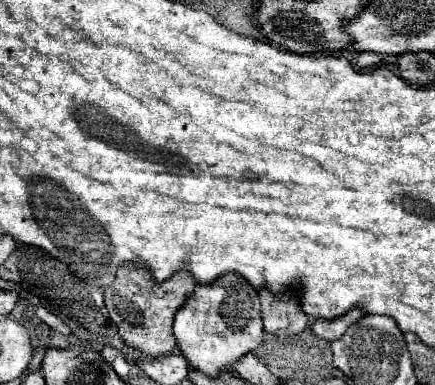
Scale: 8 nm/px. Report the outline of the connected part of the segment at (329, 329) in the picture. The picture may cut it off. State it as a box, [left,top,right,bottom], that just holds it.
[312,307,362,341]

